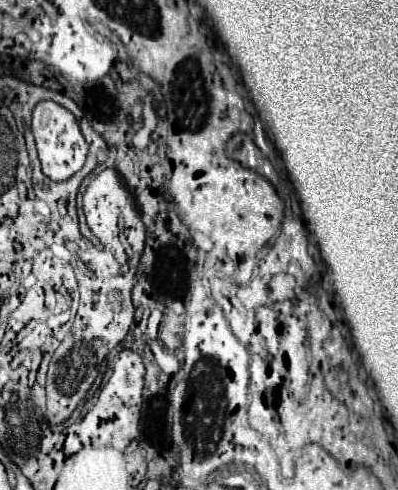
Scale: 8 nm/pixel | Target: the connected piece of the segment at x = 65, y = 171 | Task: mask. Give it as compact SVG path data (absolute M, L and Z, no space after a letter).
M41 101L33 111L33 125L31 131L34 135L41 171L51 181L67 181L73 177L85 163L87 157L87 143L79 131L75 117L53 101Z

